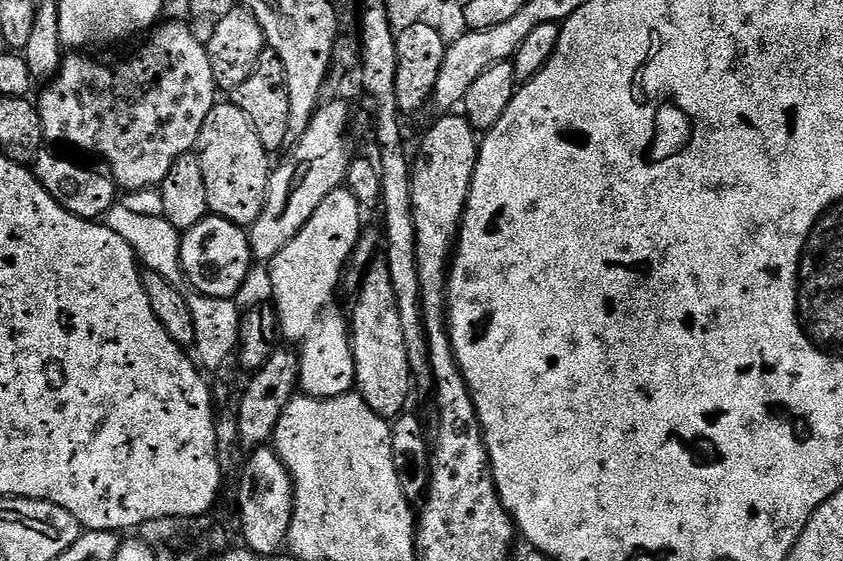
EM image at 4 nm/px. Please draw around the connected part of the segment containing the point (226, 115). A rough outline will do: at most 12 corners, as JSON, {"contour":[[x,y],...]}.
{"contour":[[216,103],[194,151],[209,213],[254,223],[270,154],[250,118]]}

